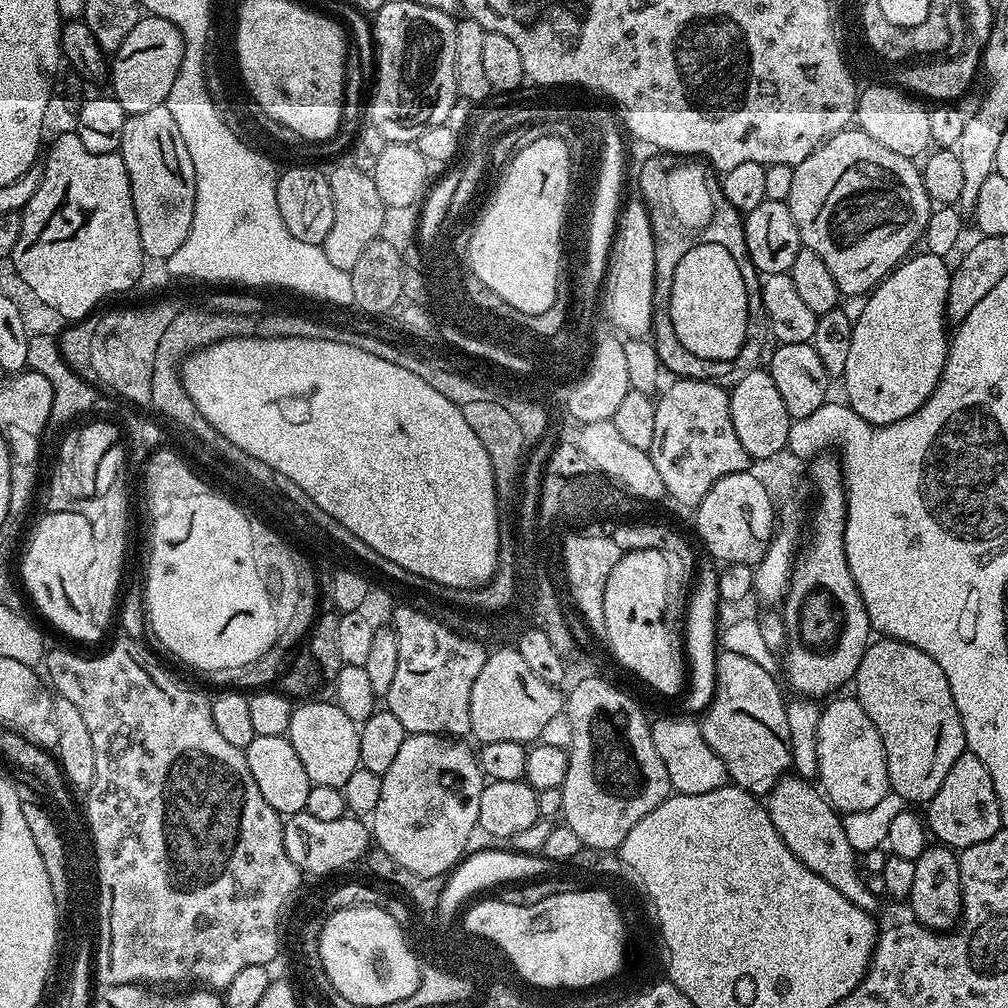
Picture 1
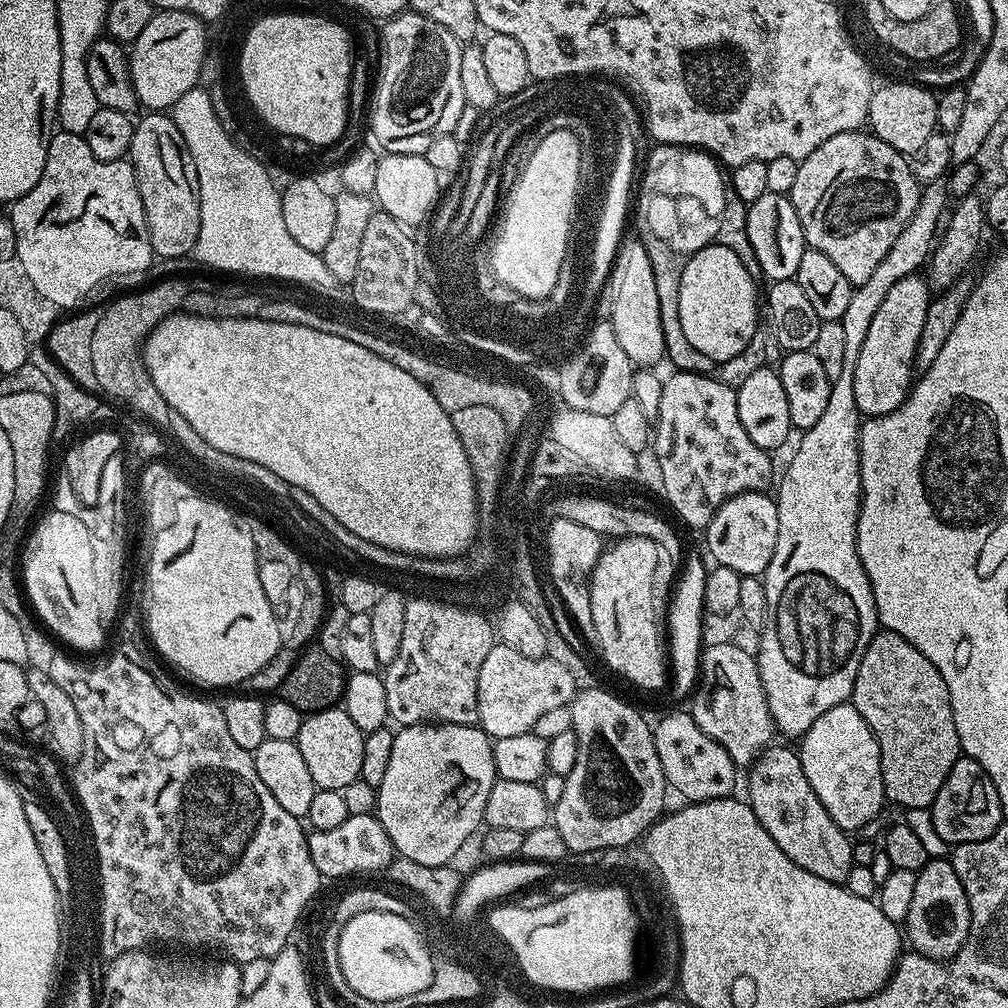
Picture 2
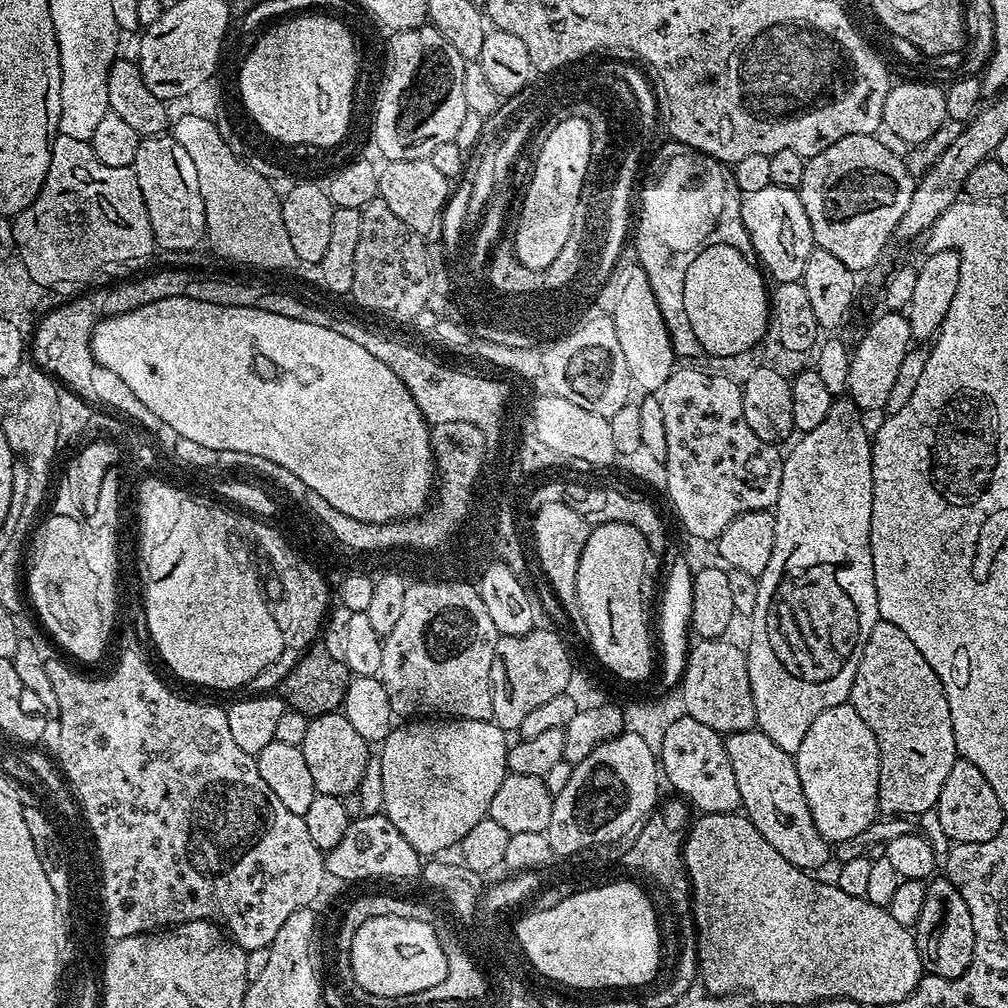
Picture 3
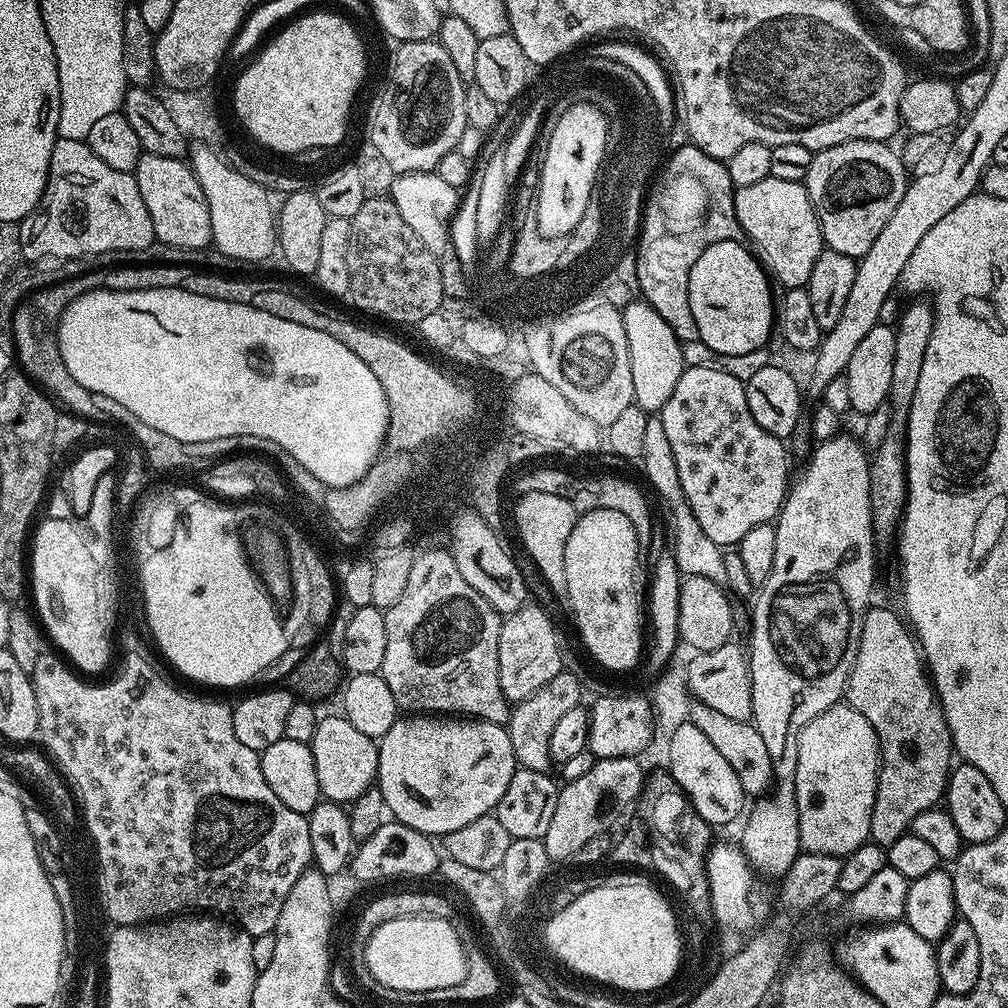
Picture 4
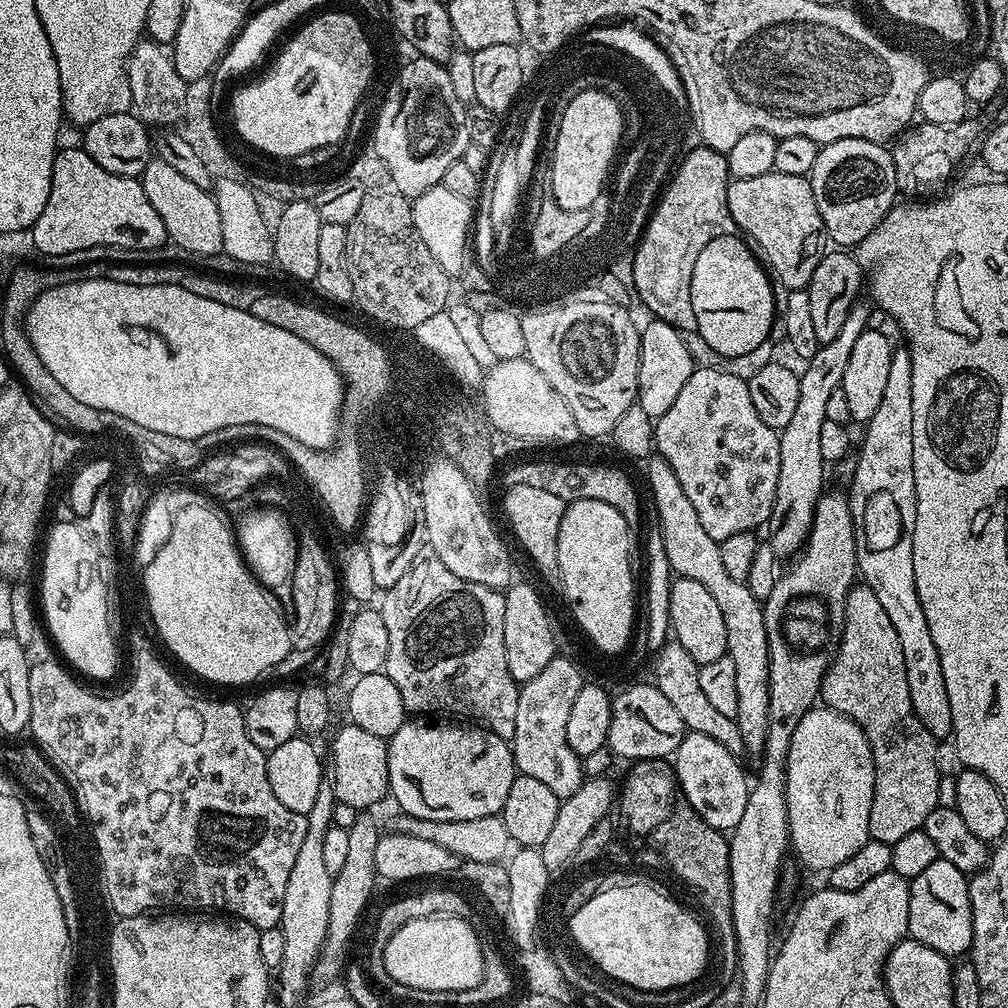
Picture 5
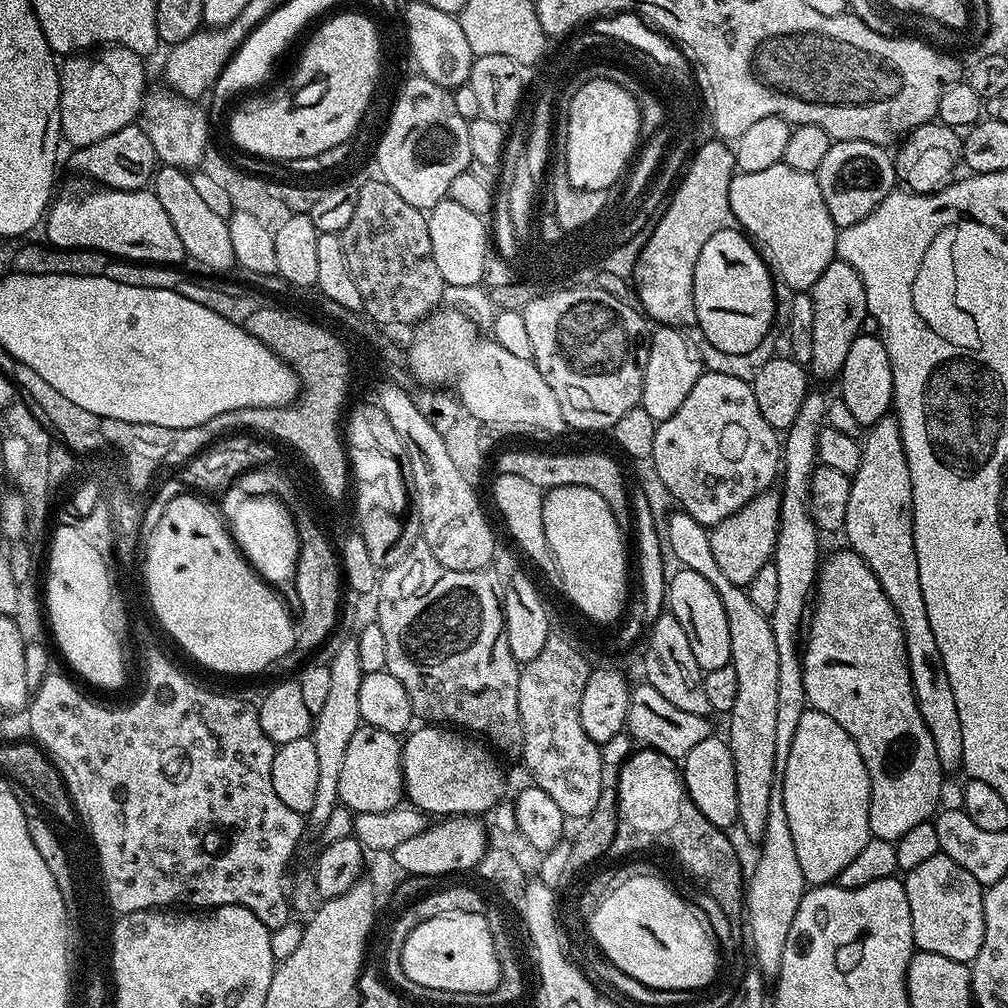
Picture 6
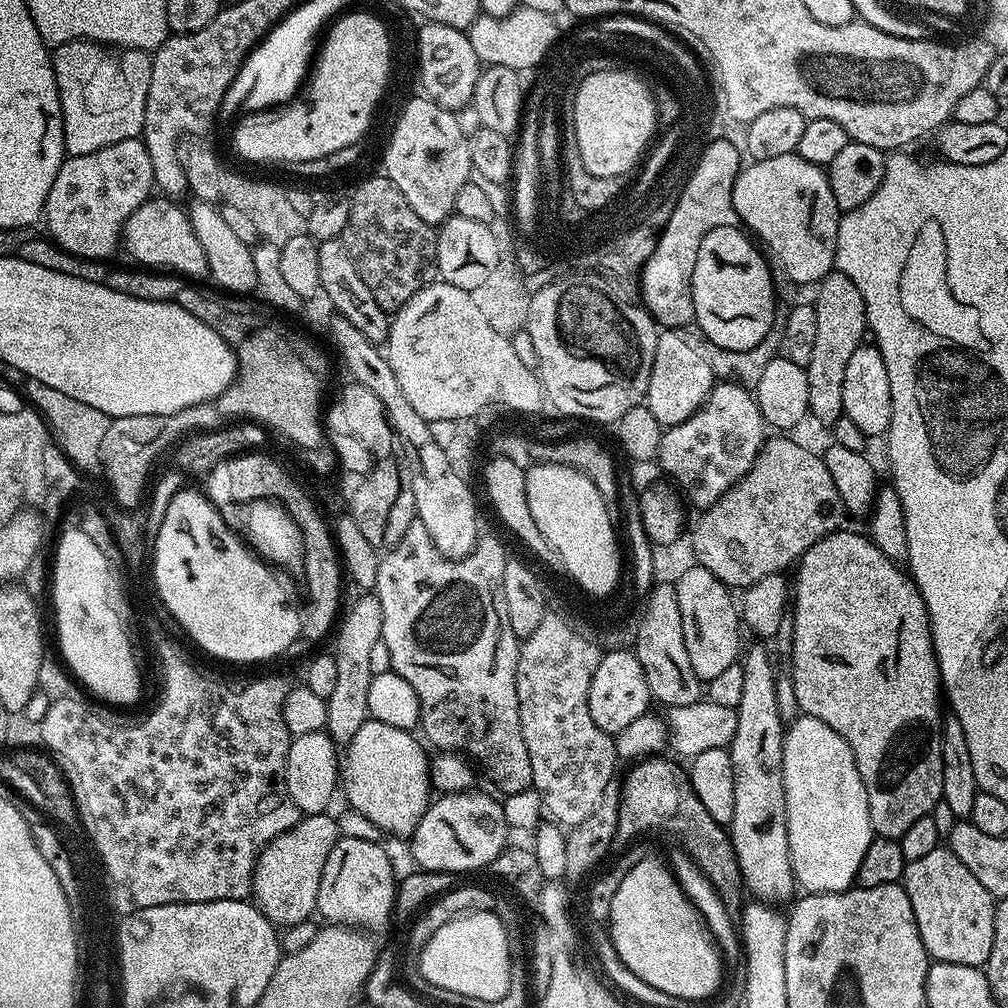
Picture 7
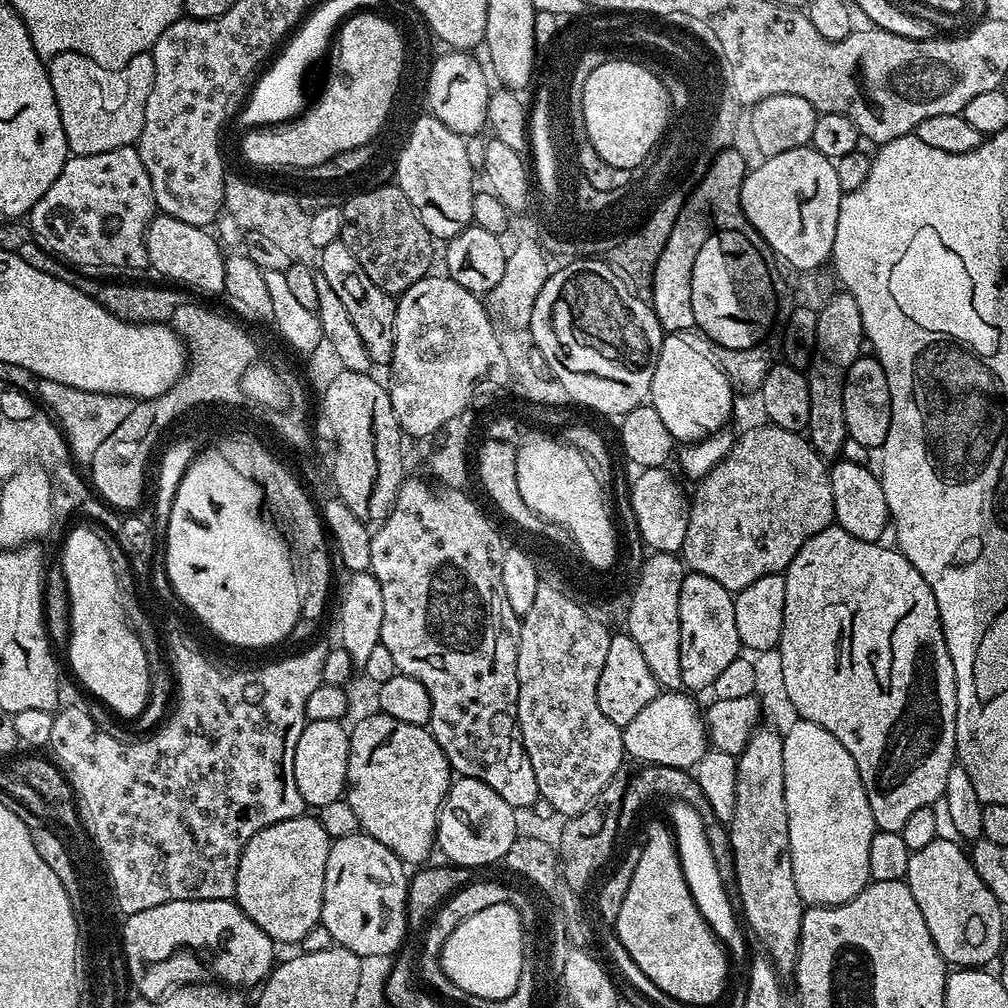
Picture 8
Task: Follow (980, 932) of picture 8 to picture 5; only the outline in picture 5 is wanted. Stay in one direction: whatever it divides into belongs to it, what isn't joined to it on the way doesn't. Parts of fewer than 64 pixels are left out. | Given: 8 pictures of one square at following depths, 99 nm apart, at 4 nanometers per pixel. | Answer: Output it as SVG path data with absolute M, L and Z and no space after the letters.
M938 859L930 862L927 870L922 870L908 886L910 890L910 906L908 907L908 936L913 940L930 946L930 950L938 950L938 954L949 958L957 958L972 947L972 907L970 906L969 877L951 862Z

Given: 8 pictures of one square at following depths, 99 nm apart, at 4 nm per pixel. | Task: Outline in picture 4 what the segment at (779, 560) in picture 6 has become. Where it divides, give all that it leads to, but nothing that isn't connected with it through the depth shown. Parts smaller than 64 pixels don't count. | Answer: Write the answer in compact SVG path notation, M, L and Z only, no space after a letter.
M936 170L932 174L915 175L908 183L898 209L890 216L890 221L878 234L877 241L870 246L867 254L862 256L856 265L854 283L850 295L846 298L845 308L835 325L827 329L816 350L817 358L814 373L806 385L808 391L821 397L831 380L843 375L849 366L850 357L855 347L881 321L880 312L885 306L893 288L897 287L899 278L904 272L914 249L921 242L931 226L940 222L946 214L961 204L968 196L973 195L979 187L980 179L968 174L970 170Z

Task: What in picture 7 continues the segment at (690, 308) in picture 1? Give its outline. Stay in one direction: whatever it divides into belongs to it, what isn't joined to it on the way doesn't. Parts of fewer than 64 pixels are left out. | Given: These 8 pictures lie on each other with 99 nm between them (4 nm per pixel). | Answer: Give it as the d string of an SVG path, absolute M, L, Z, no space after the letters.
M730 226L710 230L698 246L698 262L694 262L692 275L692 315L695 327L700 327L713 349L750 350L771 328L774 299L768 283L772 276L759 251L739 227Z

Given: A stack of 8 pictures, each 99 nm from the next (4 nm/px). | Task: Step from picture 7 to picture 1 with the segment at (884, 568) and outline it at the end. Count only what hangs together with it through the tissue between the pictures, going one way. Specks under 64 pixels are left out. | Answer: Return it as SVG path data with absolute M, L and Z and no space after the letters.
M876 638L862 654L855 684L854 699L866 710L882 738L889 789L901 801L909 800L909 805L927 805L938 794L950 766L966 751L962 718L942 666L904 640Z

